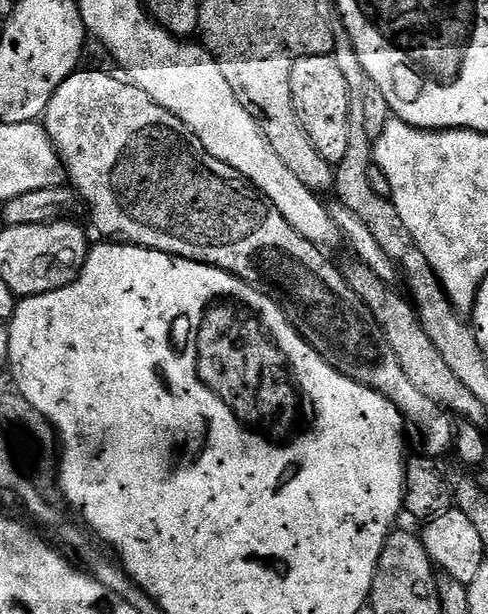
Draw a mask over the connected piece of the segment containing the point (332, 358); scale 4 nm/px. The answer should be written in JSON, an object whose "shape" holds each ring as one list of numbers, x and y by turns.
{"shape":[[79,68,77,72,72,73,70,77,60,83,44,114,46,134,52,139,52,143,56,147,58,160,62,162,65,176,67,178,70,176,71,182,69,181,69,184,78,194,81,204,85,208,86,205,90,208,90,221,106,236,103,238,113,239,115,242,127,245,139,245,145,249,155,249,173,257,183,257,189,261,199,261,205,265,214,265,217,269,224,269,227,273,236,275,241,281,247,281,253,289,259,289,264,295,268,295,286,312,286,318,296,326,298,334,336,371,340,371,345,377,350,377,353,381,360,382,361,385,367,385,369,389,374,389,377,393,382,393,387,397,401,411,403,422,409,428,411,425,418,432,418,437,422,440,423,447,426,448,423,450,429,456,442,459,442,456,449,449,451,452,456,441,456,428,454,429,453,425,455,422,452,420,451,414,440,408,436,403,432,403,432,399,428,399,428,395,422,394,408,379,408,375,404,375,404,367,400,367,400,359,396,359,396,355,392,351,382,328,376,323,372,311,368,311,366,304,356,295,356,291,352,291,352,287,348,287,345,272,341,268,337,269,326,258,329,256,319,246,313,245,308,239,304,239,304,235,300,235,292,227,292,223,288,223,288,219,284,219,284,215,280,215,280,211,276,211,274,204,266,200,259,189,255,189,237,171,228,167,228,163,220,163,220,159,208,155,208,151,204,151,204,143,200,143,200,139,196,139,194,132,180,119,176,119,176,115,172,115,164,107,160,107,160,103,153,101,140,87,130,84,121,76,118,77,113,77,110,73,101,73,98,69]]}

